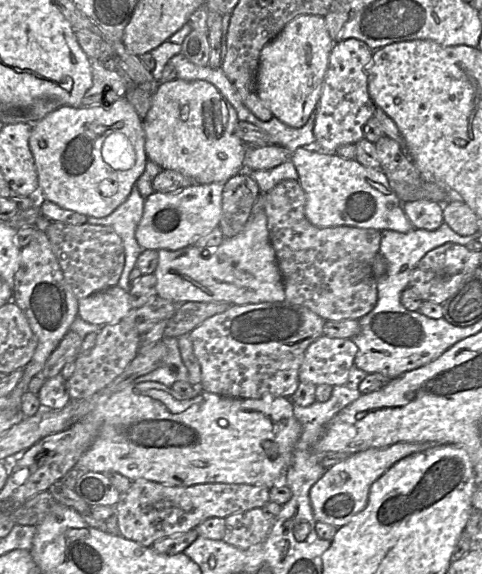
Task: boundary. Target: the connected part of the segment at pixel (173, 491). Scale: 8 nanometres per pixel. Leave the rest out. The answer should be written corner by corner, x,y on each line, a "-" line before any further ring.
139,479
131,483
126,493
121,494
118,503
115,505
115,512
118,518
118,533
121,536
145,547
152,547
155,542
161,539
195,529
209,518
219,517
225,519
236,513
263,508
269,501
269,487
264,485
211,483
189,487
172,487

